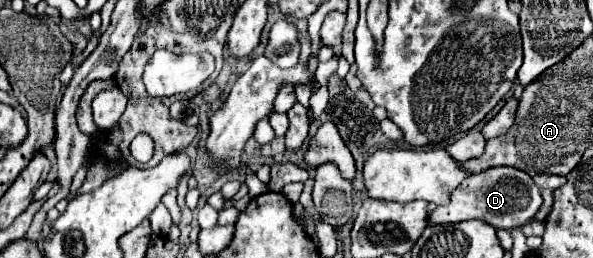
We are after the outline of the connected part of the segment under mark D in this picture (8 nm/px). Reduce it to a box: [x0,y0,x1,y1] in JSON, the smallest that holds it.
[426,167,542,229]

